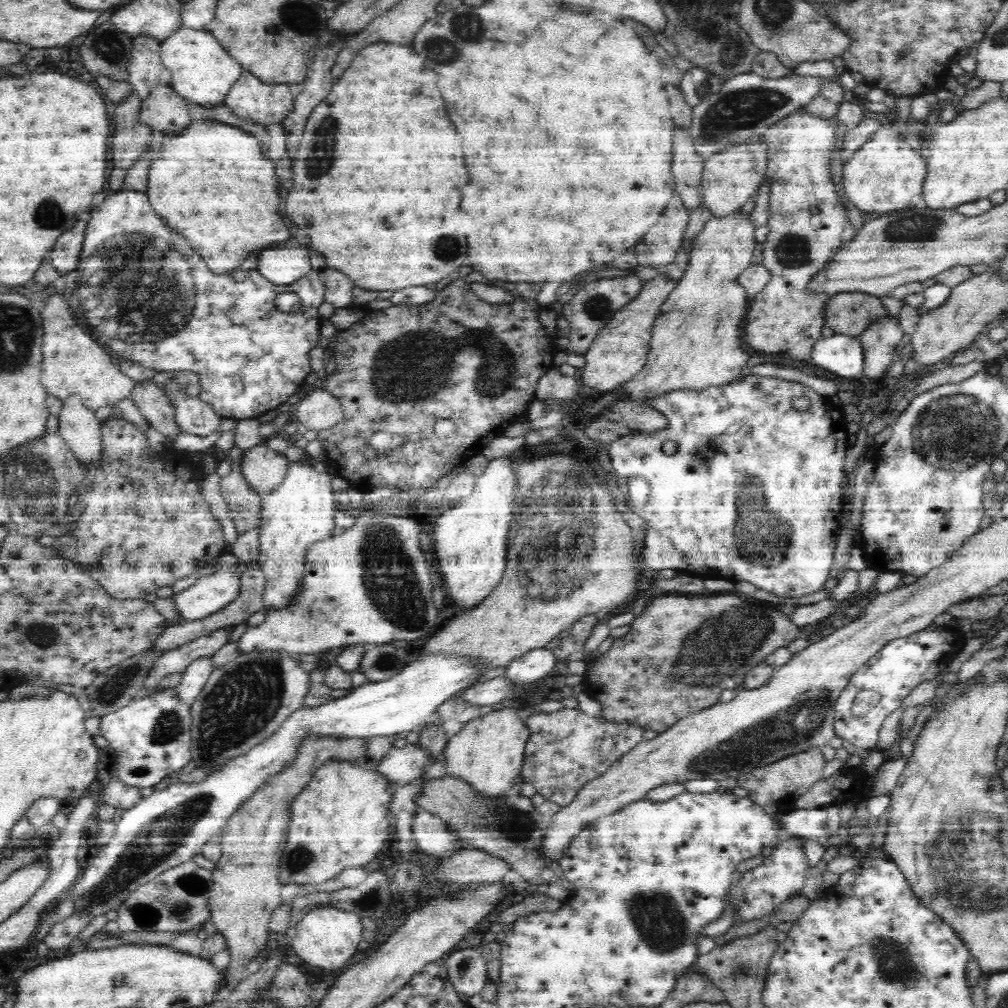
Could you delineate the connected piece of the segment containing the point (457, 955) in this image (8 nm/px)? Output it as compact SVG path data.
M474 948L451 952L444 959L443 976L463 999L481 994L487 982L486 960Z

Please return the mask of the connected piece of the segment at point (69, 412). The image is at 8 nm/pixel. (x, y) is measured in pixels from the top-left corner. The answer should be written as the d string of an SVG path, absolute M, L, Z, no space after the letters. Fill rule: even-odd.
M73 395L63 402L59 413L59 434L82 465L96 465L100 460L102 435L100 421L82 403L82 398Z

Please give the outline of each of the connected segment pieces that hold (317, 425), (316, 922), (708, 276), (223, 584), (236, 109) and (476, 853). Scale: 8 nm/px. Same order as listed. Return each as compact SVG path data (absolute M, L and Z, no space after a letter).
M322 386L314 388L293 409L293 419L300 427L317 433L332 428L342 418L343 406L340 405L340 401Z
M318 907L308 909L308 912L292 931L294 952L304 963L314 964L324 970L340 970L359 952L358 947L362 942L364 930L360 917L347 909L334 907Z
M742 214L712 217L704 230L694 238L694 248L691 248L690 264L684 276L670 292L664 304L660 306L661 316L655 321L651 338L651 351L648 352L646 364L640 373L633 376L619 390L621 395L617 400L639 402L648 405L649 398L660 397L661 394L673 392L674 389L702 390L711 387L724 387L741 379L740 372L746 367L748 352L740 348L740 328L749 306L747 292L737 280L743 270L752 265L754 256L758 255L760 244L755 241L754 226L750 218Z
M217 572L200 577L187 589L172 596L180 620L195 621L223 610L240 594L240 576L233 572Z
M243 72L224 98L236 116L262 127L282 124L294 110L294 94L289 84L266 84L250 72Z
M462 849L434 871L436 880L446 884L472 885L504 880L511 865L478 849Z

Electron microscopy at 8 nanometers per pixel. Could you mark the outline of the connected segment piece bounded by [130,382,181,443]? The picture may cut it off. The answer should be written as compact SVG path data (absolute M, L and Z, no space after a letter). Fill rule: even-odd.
M148 382L144 386L134 386L134 392L130 398L141 415L150 423L150 427L163 434L168 439L168 443L180 432L181 428L174 419L173 404L170 403L164 389Z

